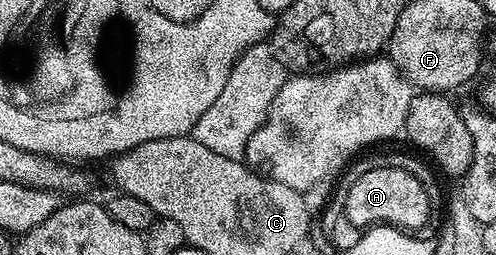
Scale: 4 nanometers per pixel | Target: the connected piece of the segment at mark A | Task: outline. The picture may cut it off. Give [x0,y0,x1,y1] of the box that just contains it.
[341,167,431,231]

